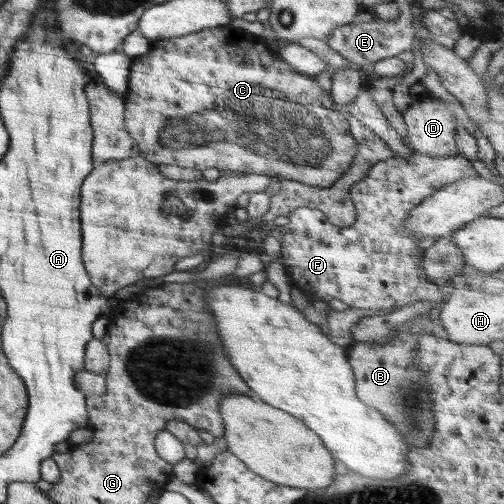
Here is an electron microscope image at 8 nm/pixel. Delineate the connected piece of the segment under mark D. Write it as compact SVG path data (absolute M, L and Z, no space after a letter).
M440 98L411 105L403 116L409 146L416 153L432 157L457 154L455 132L460 122Z

